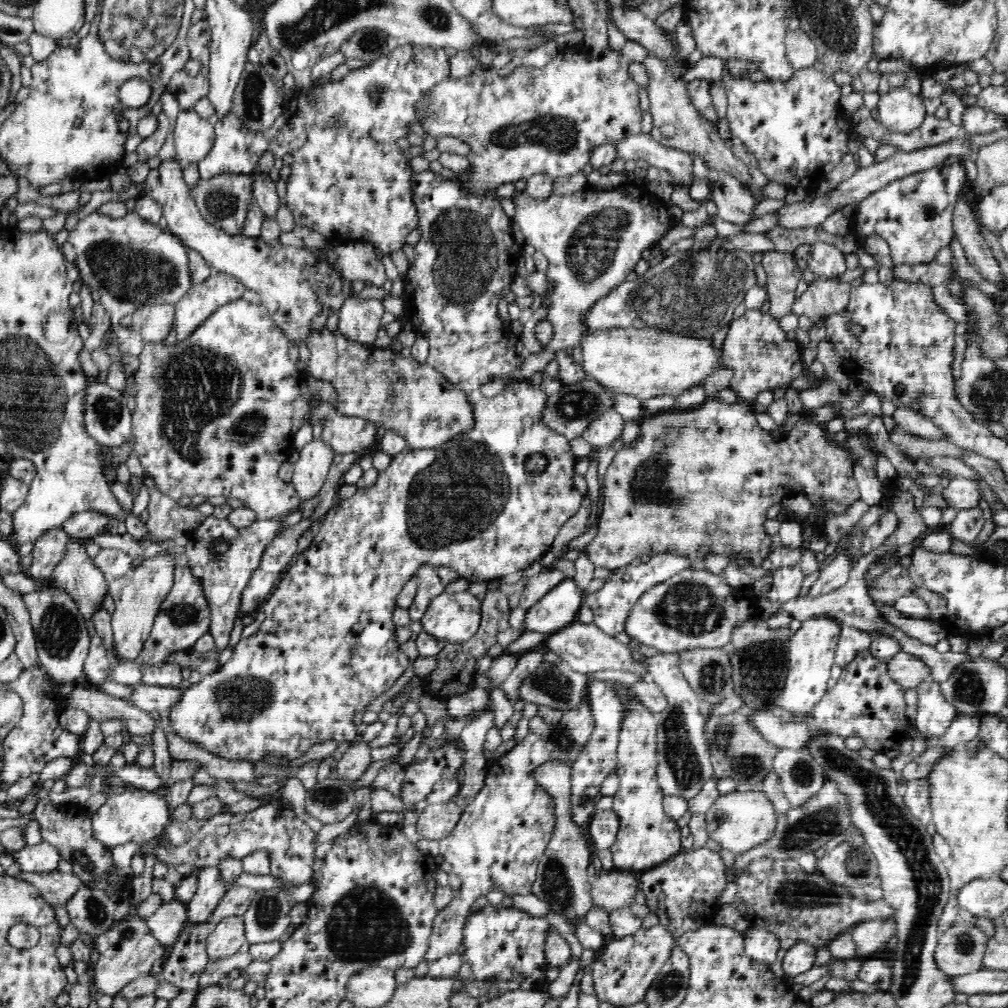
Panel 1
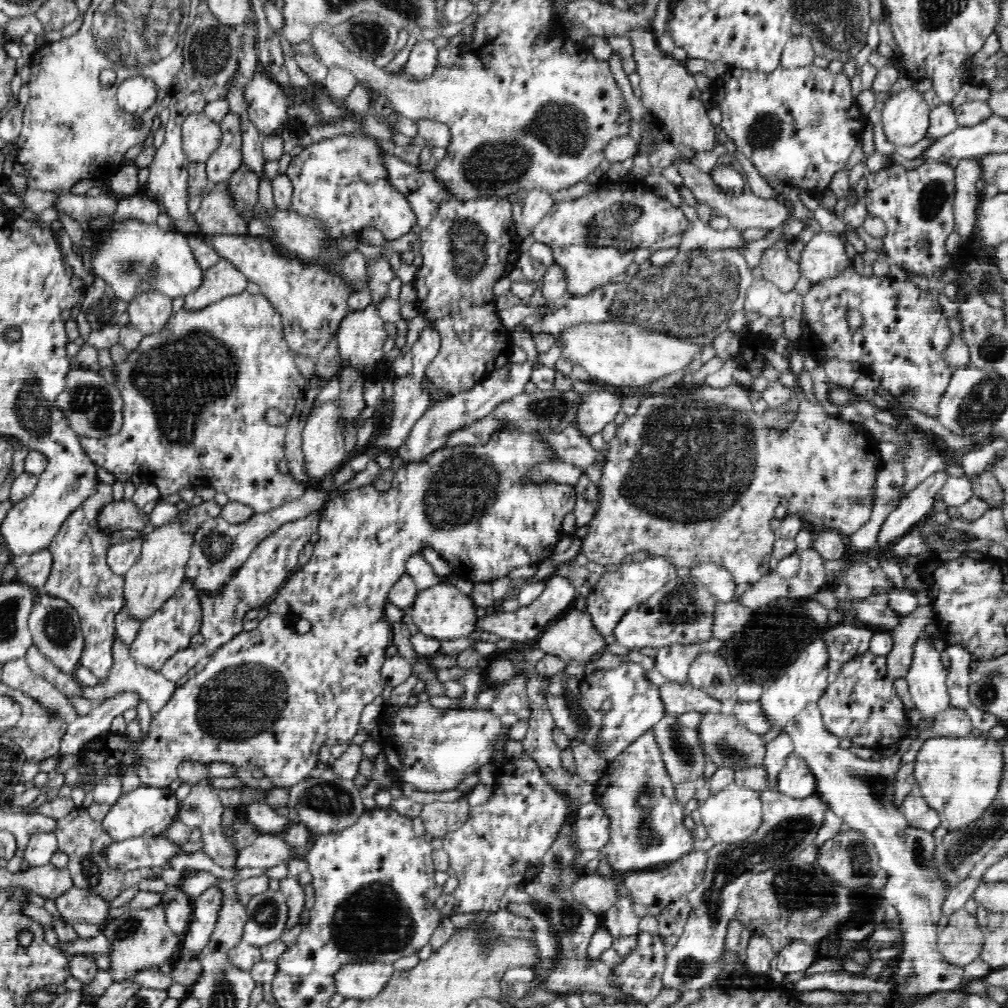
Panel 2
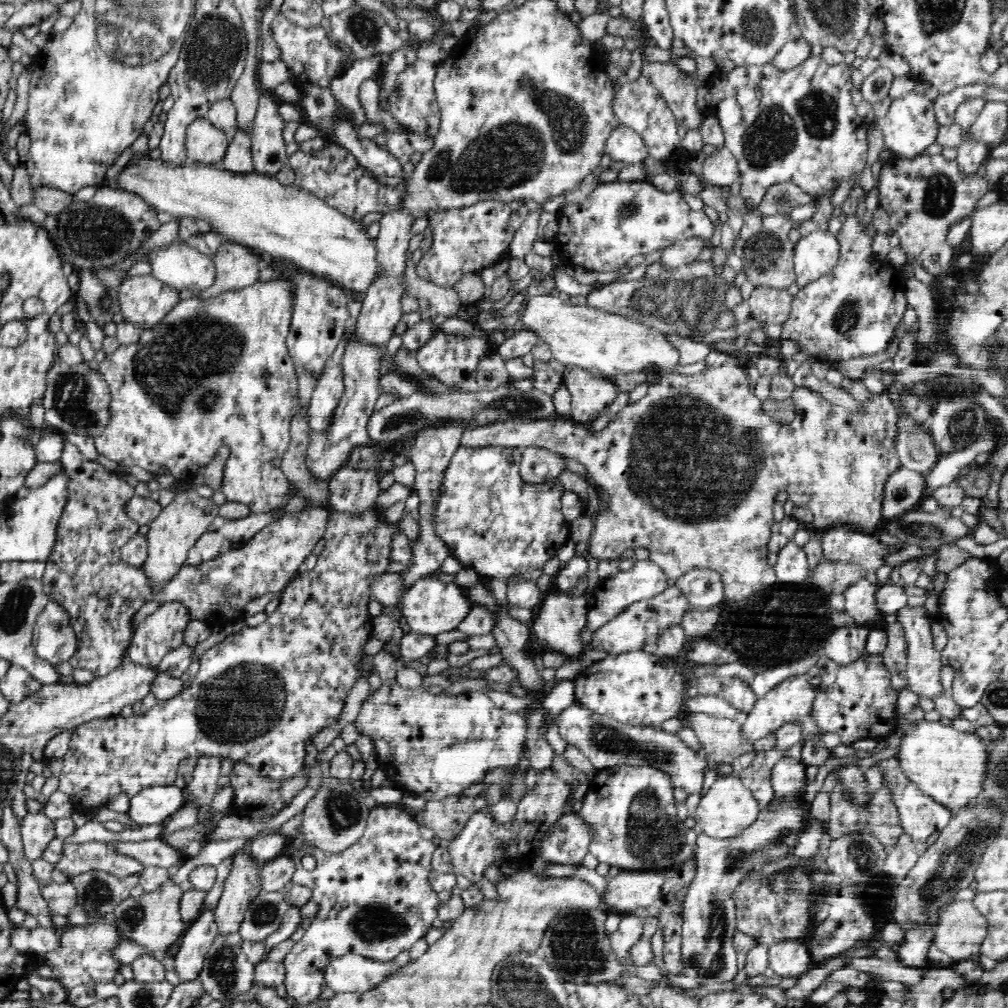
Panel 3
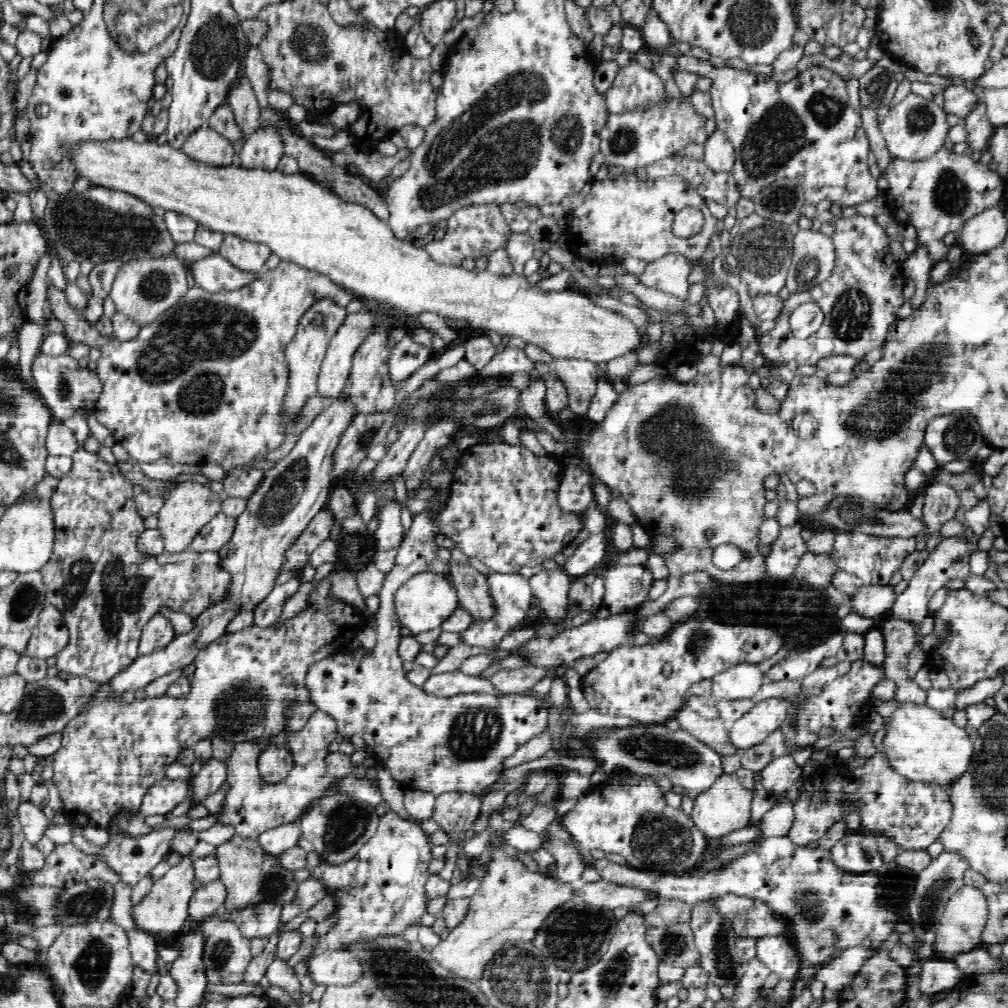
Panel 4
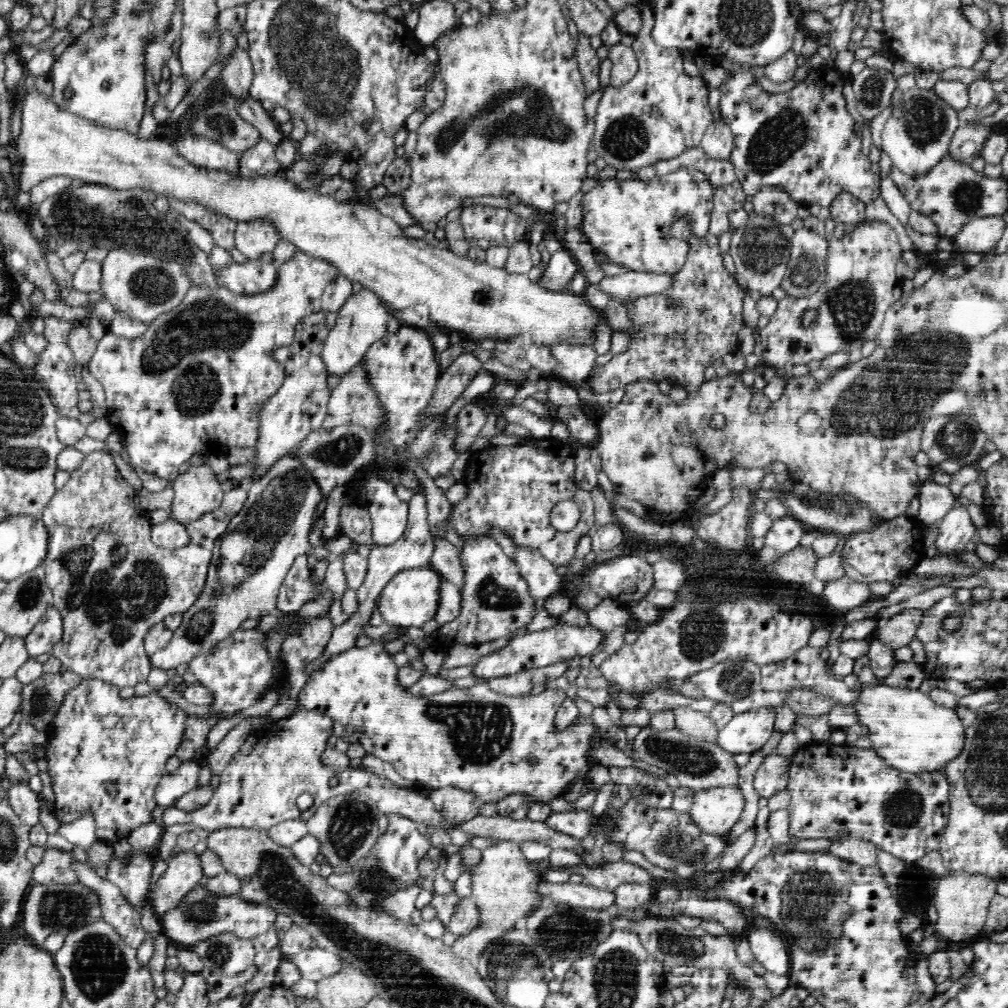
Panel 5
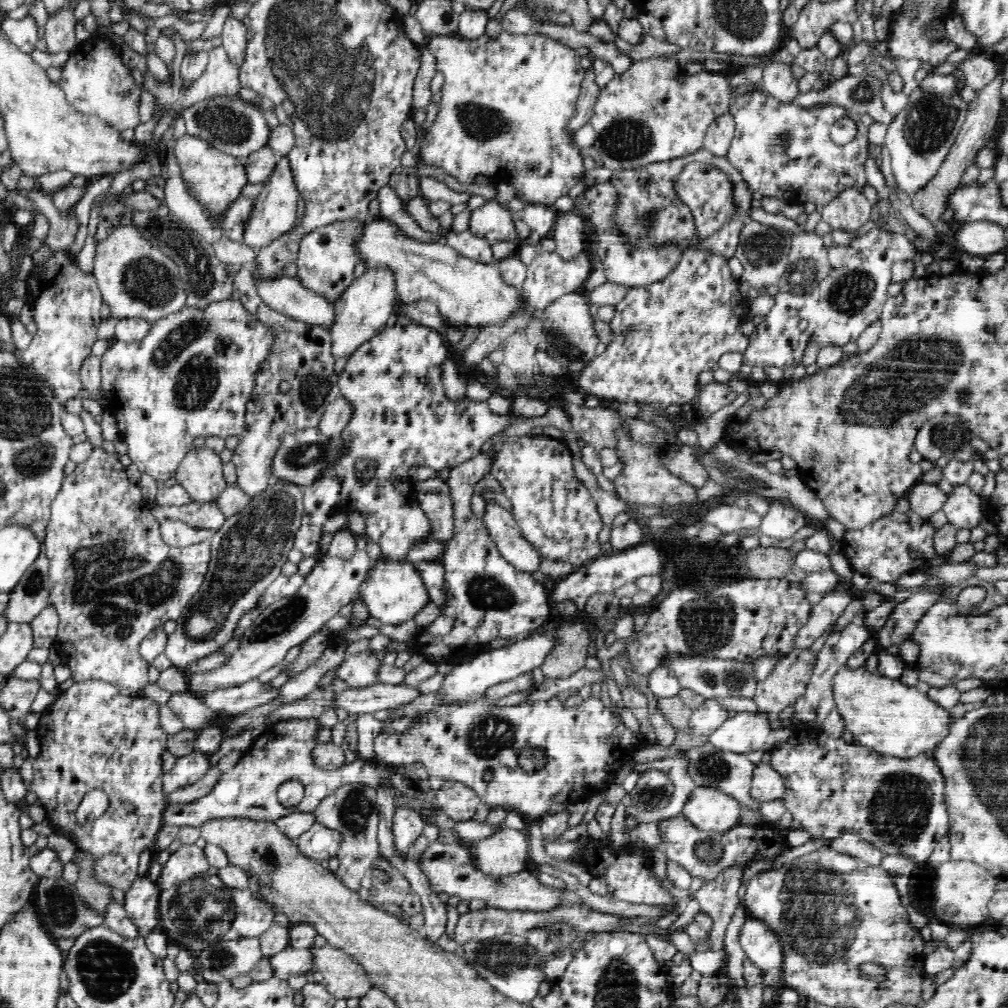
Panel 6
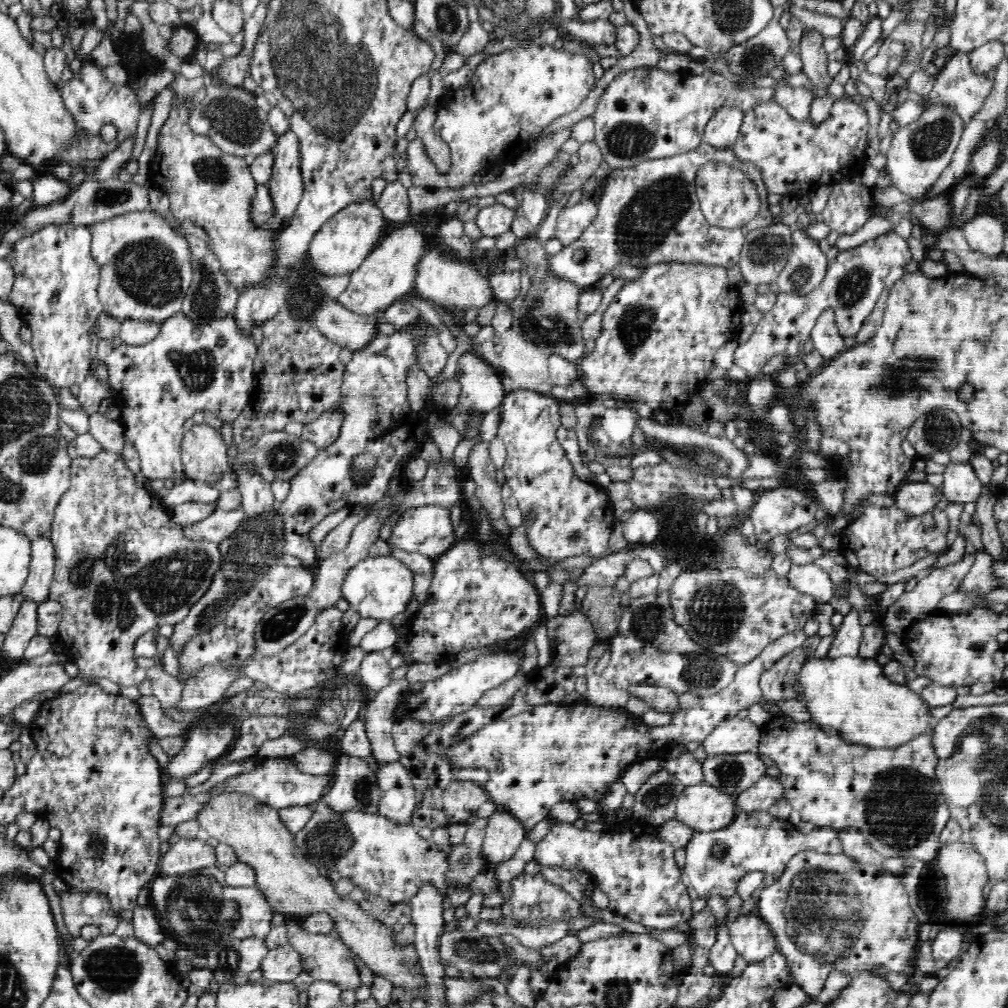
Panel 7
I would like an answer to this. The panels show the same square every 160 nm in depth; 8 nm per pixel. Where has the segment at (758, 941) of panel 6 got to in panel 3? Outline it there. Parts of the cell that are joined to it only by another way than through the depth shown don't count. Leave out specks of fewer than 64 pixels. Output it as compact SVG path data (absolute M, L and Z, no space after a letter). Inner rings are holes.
M780 940L768 944L768 966L782 979L799 977L815 964L805 943Z

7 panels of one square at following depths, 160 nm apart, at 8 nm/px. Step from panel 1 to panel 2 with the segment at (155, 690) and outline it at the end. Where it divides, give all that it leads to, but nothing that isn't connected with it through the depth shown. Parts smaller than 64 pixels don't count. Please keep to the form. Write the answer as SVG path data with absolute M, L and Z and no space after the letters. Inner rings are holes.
M134 692L117 694L115 698L110 698L87 715L78 715L78 718L68 724L62 740L60 740L59 757L66 754L77 754L88 741L94 740L102 732L110 731L110 724L115 716L137 708L140 704L141 696Z

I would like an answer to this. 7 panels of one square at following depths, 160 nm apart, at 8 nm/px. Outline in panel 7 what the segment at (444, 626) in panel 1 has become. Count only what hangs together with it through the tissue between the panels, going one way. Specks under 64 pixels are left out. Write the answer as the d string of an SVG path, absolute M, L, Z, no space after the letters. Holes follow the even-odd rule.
M391 555L377 558L366 557L348 570L340 592L349 602L349 608L358 612L362 618L376 618L388 624L394 616L402 614L408 608L414 596L413 585L413 572L402 561Z

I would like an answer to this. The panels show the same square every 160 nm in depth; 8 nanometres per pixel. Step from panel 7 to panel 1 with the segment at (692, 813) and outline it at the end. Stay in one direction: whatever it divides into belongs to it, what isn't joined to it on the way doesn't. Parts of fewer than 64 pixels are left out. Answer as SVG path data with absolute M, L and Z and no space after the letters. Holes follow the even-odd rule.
M733 791L720 795L705 812L708 836L730 852L746 852L755 845L762 844L775 826L776 811L768 796L762 792Z

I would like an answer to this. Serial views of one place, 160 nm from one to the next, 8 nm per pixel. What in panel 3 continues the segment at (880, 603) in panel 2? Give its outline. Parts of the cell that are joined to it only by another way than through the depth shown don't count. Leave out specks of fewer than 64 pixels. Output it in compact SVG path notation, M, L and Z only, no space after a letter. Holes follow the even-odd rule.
M865 579L861 582L856 582L853 586L850 586L845 596L845 613L854 618L857 626L867 627L883 627L885 626L884 617L885 614L876 610L874 607L874 596L877 594L877 588L880 588L880 584L870 584Z

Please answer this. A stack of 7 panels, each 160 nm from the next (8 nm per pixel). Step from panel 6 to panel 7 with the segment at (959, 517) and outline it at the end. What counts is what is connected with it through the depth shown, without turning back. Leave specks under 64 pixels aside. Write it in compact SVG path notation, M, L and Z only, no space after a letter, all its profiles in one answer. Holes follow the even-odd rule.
M950 462L945 467L943 477L942 489L946 502L965 505L969 502L976 503L980 498L983 484L969 462Z

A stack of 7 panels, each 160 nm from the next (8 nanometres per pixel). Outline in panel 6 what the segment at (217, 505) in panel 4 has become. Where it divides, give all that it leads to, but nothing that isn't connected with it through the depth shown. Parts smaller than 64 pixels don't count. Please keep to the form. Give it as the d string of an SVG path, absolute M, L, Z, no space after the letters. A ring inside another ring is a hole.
M213 446L211 448L202 448L202 450L190 448L177 467L173 483L179 483L188 492L191 503L215 502L228 486L222 474L223 465L220 455L214 452Z

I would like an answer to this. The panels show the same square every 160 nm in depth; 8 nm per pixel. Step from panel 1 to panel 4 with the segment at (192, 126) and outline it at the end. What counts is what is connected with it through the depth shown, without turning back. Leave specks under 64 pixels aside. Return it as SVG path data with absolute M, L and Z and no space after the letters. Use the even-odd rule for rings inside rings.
M207 125L192 132L180 150L191 160L205 165L228 167L236 163L236 144Z

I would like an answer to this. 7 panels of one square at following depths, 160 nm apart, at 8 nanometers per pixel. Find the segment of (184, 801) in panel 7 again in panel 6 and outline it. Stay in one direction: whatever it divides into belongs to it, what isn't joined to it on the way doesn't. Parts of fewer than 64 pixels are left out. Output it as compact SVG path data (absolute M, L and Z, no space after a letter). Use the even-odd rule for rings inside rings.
M288 719L267 724L238 762L219 776L210 794L192 803L168 803L162 816L163 823L200 827L204 821L214 817L252 817L254 820L277 821L288 813L313 812L323 798L331 796L339 787L362 784L378 790L385 786L385 782L391 782L385 765L364 762L360 758L349 764L344 763L333 771L318 769L314 765L312 752L320 728L318 719ZM290 780L302 783L305 794L300 804L286 808L276 796L278 788Z

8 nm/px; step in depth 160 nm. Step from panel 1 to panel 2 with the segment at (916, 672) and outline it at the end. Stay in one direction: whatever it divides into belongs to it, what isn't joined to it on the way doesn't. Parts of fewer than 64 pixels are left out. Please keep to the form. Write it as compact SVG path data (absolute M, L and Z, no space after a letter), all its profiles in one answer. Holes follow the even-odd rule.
M933 605L919 606L908 616L901 617L898 626L889 630L894 645L886 656L887 671L891 677L904 677L913 662L914 648L924 628L936 619Z

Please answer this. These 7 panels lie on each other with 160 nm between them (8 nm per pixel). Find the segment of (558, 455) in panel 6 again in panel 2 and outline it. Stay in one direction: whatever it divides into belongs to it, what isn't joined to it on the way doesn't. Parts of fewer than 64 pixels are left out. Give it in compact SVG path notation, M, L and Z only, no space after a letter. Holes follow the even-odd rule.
M506 428L500 430L494 440L483 444L477 449L451 449L449 447L435 450L420 462L404 462L393 476L391 486L388 491L378 491L373 484L357 487L346 493L334 497L328 501L325 507L320 510L321 520L319 523L318 534L320 540L314 544L312 557L302 568L298 568L289 579L281 586L276 596L267 604L268 614L262 619L254 630L250 632L242 631L230 640L227 644L216 649L212 656L205 661L205 667L197 672L195 676L178 687L172 698L151 717L150 725L147 726L148 732L144 734L144 740L130 742L124 736L118 734L106 734L104 738L95 737L88 741L88 746L84 745L84 762L98 772L98 780L104 775L120 775L133 772L144 787L169 788L170 784L178 778L178 766L181 762L192 760L208 764L209 762L226 762L234 764L238 768L244 768L248 772L253 772L262 768L265 776L272 779L272 783L277 788L291 787L296 785L305 776L312 772L320 764L318 752L322 746L332 747L336 744L350 744L350 741L360 729L360 714L366 704L370 704L376 696L382 695L382 690L387 682L382 678L381 666L387 660L386 649L393 646L391 622L384 615L384 606L388 604L388 594L390 590L400 581L400 578L406 573L406 561L412 556L421 555L424 548L435 550L443 559L445 559L454 569L458 579L467 580L472 584L491 583L495 579L508 576L510 572L523 566L536 566L539 562L550 559L555 555L555 548L558 542L564 537L562 531L562 522L564 518L574 511L576 503L576 491L571 484L560 484L552 481L534 483L526 479L526 474L532 466L538 462L546 460L557 460L556 455L547 450L543 440L535 434L529 434L529 430L519 432L516 428ZM298 620L308 620L311 624L309 632L300 634L296 631L296 622ZM363 658L364 662L358 663L358 659Z

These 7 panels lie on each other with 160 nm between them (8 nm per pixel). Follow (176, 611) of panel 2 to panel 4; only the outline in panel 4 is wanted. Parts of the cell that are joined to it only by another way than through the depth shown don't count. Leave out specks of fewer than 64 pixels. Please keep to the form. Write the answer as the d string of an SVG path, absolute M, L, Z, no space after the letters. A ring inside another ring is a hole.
M156 614L145 624L139 640L138 653L141 656L150 655L166 648L177 636L170 619Z

